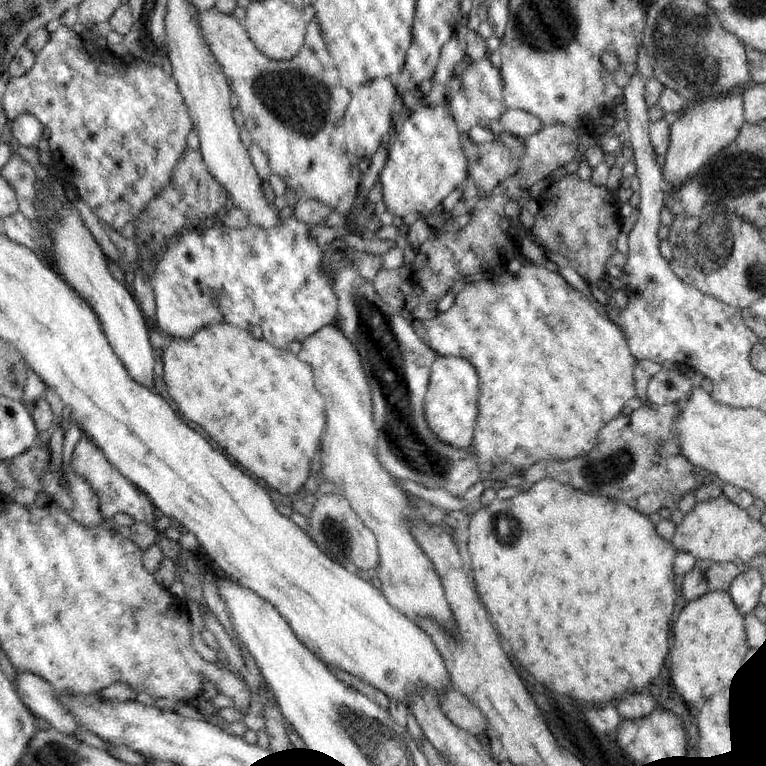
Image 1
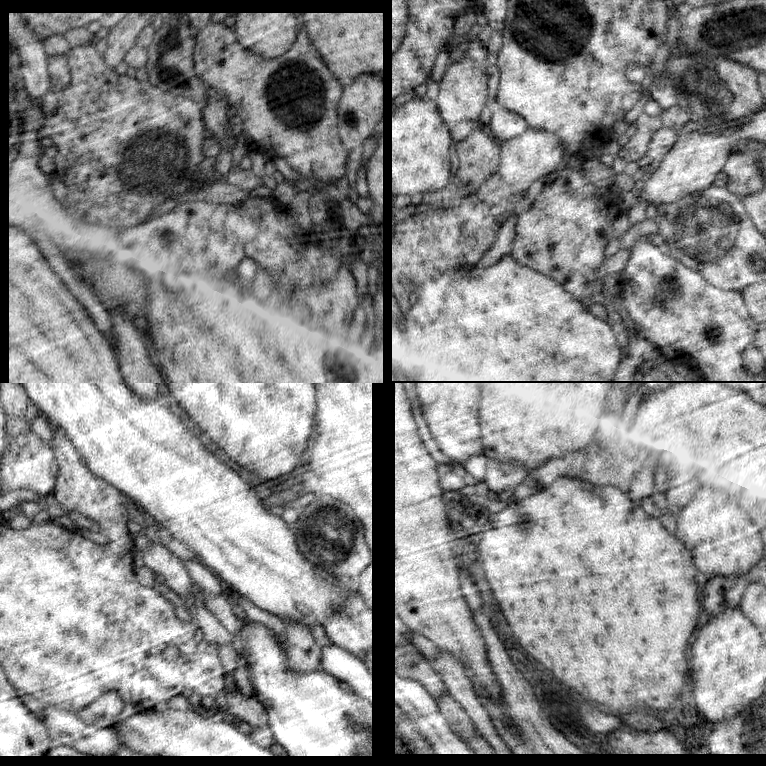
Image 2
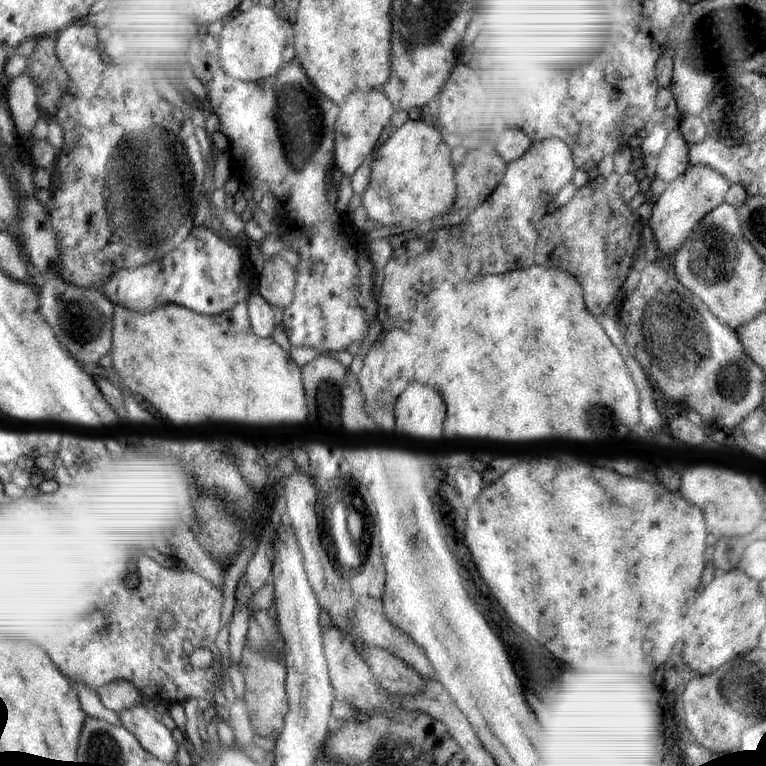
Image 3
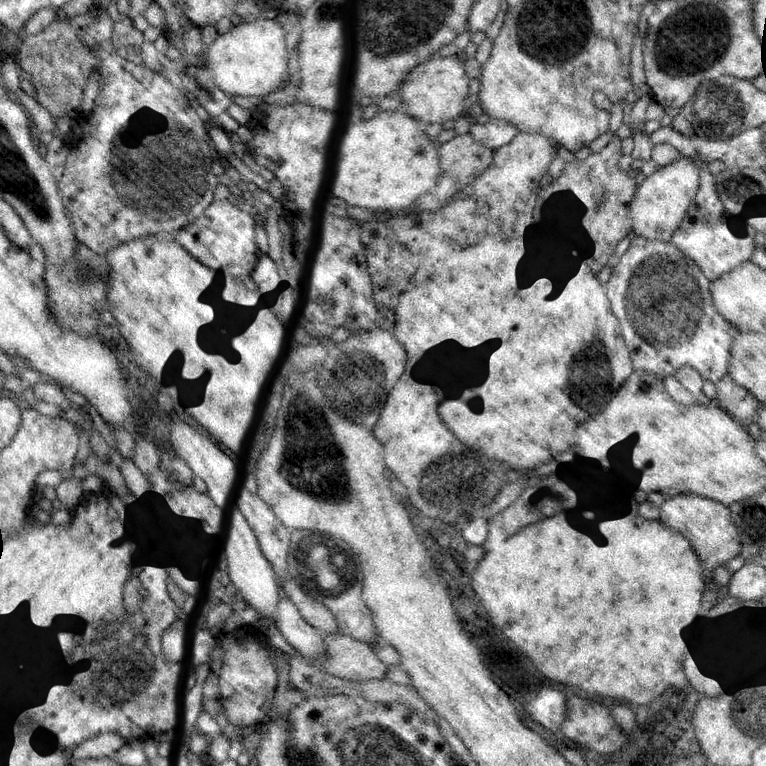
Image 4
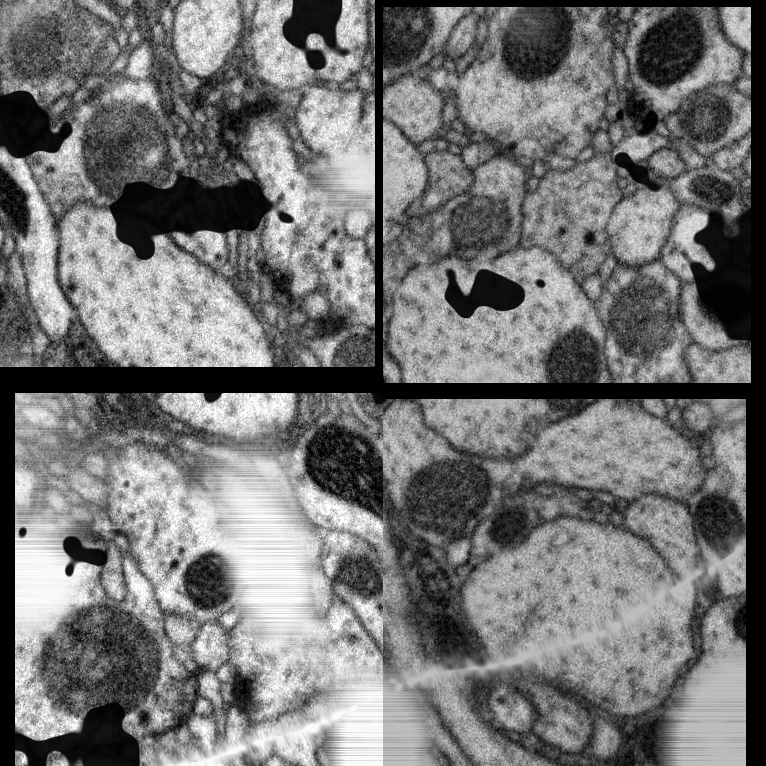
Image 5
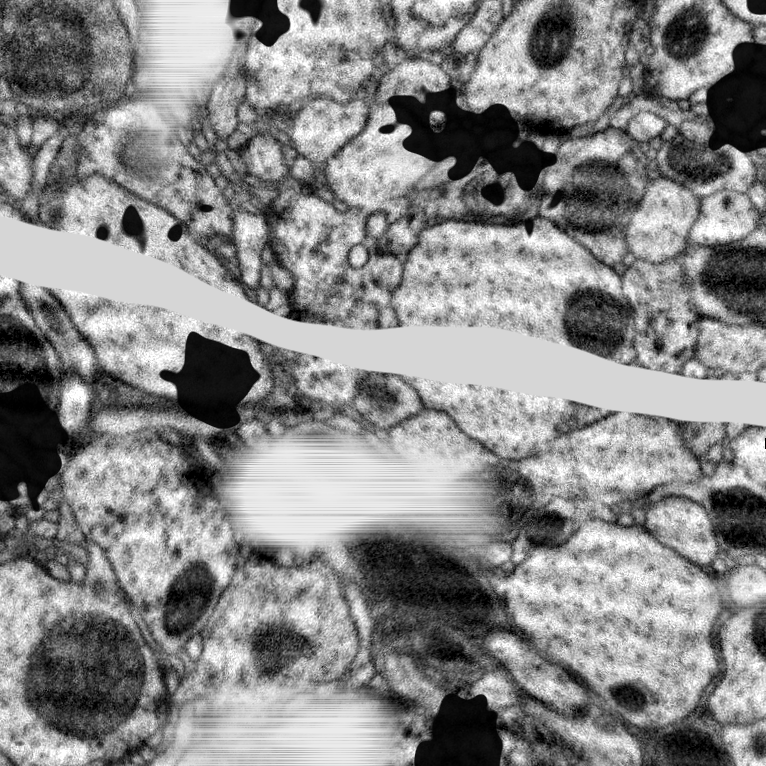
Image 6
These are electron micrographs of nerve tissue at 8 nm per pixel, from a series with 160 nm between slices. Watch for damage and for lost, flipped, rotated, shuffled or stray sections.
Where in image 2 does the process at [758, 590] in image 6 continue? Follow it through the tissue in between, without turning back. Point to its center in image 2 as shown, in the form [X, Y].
[758, 603]

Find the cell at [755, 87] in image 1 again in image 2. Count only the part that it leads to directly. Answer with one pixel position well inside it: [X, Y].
[765, 130]

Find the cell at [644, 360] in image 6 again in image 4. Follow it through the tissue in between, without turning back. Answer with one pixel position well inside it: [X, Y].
[660, 294]

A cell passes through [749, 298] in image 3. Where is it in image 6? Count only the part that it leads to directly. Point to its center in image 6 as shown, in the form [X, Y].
[725, 217]

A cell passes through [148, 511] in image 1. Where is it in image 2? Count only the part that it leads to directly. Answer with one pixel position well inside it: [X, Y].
[62, 614]

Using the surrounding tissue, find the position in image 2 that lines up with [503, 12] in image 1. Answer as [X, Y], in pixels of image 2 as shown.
[503, 7]

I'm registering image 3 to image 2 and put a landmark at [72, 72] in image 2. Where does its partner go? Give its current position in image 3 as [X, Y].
[60, 62]

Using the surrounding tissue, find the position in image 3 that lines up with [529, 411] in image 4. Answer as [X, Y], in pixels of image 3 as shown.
[525, 429]

